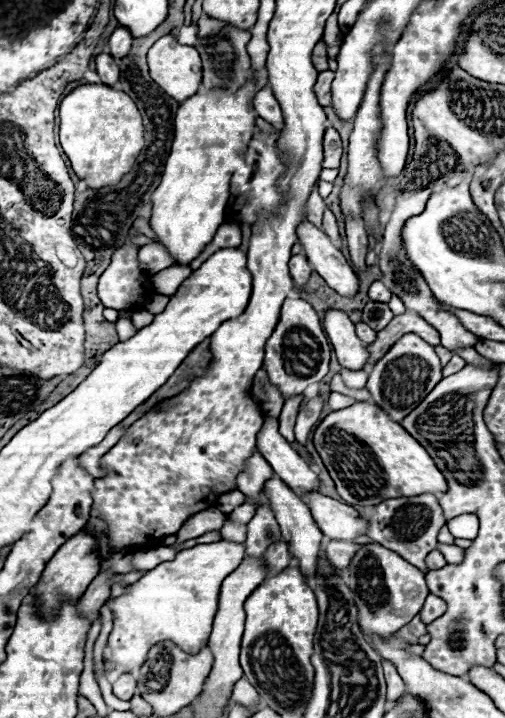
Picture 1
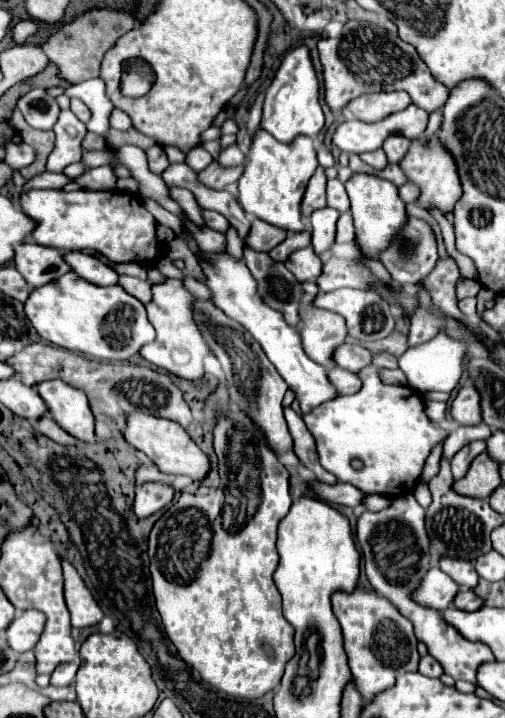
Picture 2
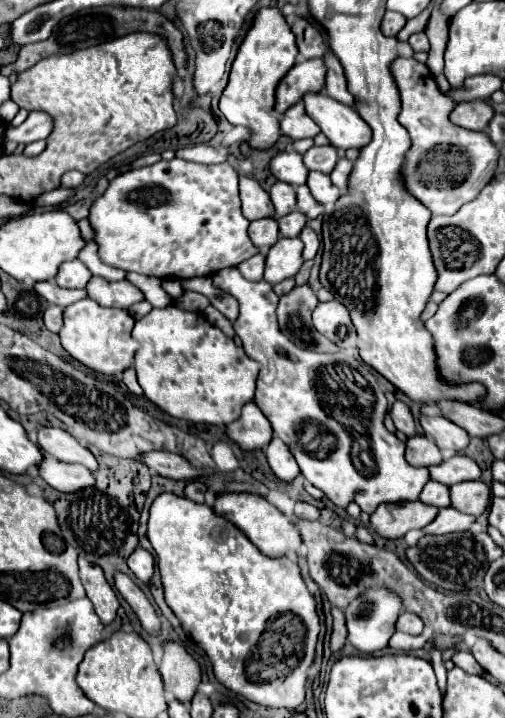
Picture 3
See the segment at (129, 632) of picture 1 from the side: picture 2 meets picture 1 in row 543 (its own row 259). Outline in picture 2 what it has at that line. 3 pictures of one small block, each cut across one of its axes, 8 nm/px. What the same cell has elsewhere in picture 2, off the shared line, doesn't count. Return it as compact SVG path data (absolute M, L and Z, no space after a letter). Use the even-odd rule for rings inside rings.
M226 252L224 254L210 254L208 258L212 260L212 266L202 266L202 268L206 274L206 286L212 290L214 304L228 318L242 324L252 334L252 338L262 346L264 354L268 356L268 360L272 360L278 374L296 392L296 398L300 400L302 414L308 414L312 408L320 406L322 402L332 400L336 396L336 390L332 390L332 384L326 378L324 366L316 364L314 360L310 360L304 354L298 328L288 326L276 310L270 310L268 306L264 306L260 302L260 298L256 298L256 282L252 278L250 270L246 268L246 264L240 260L228 258Z

